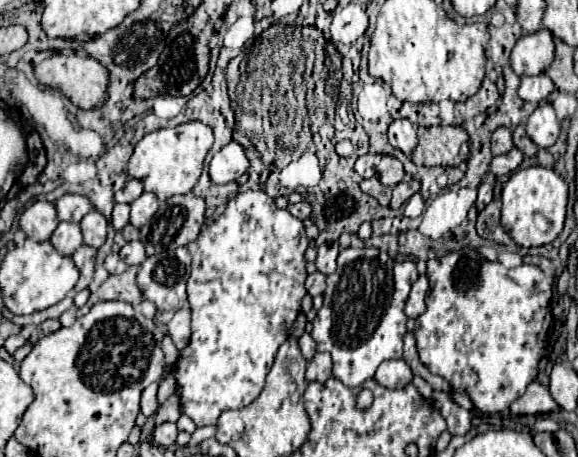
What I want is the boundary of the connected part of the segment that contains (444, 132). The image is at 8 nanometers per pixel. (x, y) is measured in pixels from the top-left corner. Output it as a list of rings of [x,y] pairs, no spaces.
[[[429,126],[429,128],[421,128],[419,130],[419,144],[411,154],[411,160],[417,166],[459,166],[467,158],[465,156],[467,142],[469,142],[469,136],[459,126]]]

